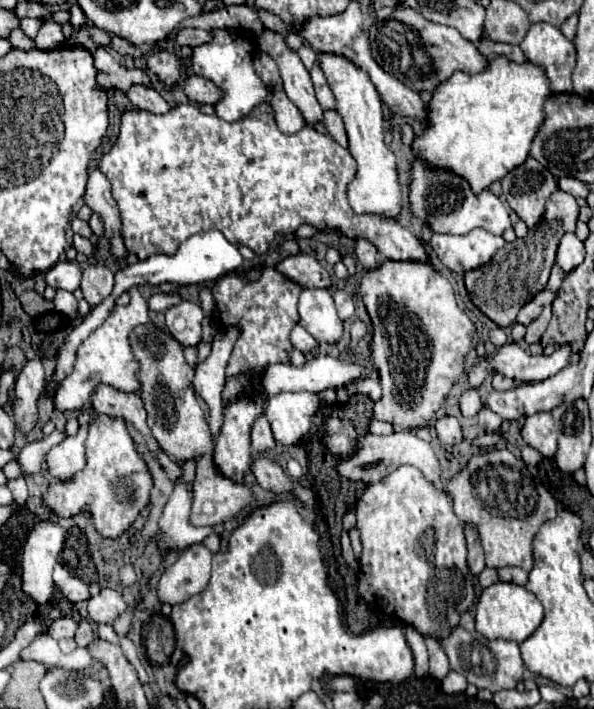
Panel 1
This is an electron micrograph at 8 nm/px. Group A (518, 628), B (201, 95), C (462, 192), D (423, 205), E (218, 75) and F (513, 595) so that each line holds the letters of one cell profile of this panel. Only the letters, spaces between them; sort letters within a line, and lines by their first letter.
A F
B
C D
E

